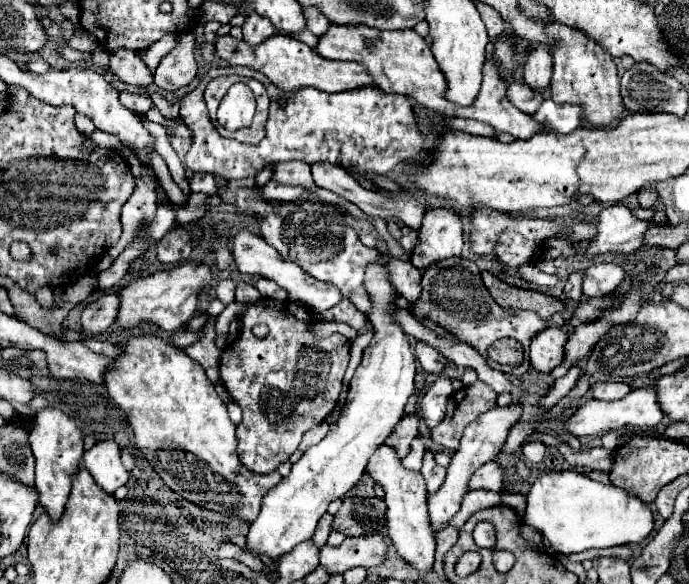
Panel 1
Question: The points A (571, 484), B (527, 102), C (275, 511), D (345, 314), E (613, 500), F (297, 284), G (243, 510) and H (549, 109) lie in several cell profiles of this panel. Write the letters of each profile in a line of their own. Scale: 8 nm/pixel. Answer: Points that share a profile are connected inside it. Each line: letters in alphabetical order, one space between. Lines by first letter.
A E
B
C
D
F
G
H

